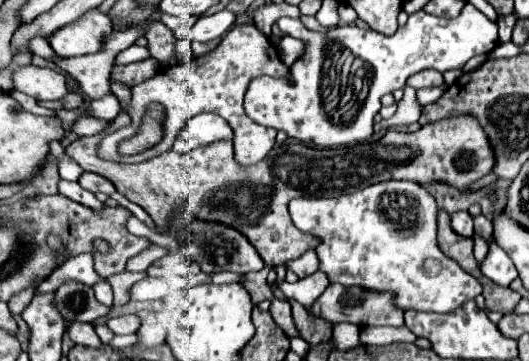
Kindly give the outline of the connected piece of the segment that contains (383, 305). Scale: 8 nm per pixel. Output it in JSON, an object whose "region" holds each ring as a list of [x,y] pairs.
{"region":[[[329,284],[327,290],[307,308],[307,312],[331,324],[351,322],[357,326],[403,326],[403,312],[391,304],[389,294],[365,292],[361,288],[345,288],[341,284]]]}

